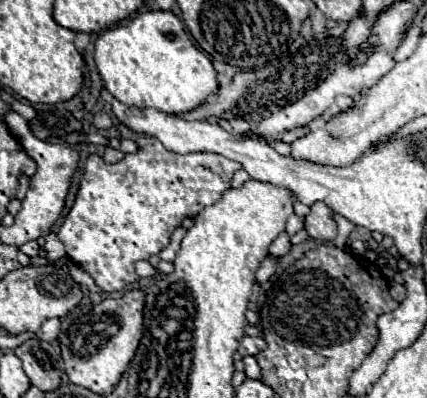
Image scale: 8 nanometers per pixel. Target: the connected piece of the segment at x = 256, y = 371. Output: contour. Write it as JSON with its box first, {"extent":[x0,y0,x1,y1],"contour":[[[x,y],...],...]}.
{"extent":[244,357,260,381],"contour":[[[244,357],[244,365],[246,365],[246,369],[244,369],[246,377],[258,381],[258,379],[260,379],[260,367],[258,367],[256,359],[254,359],[254,357]]]}

